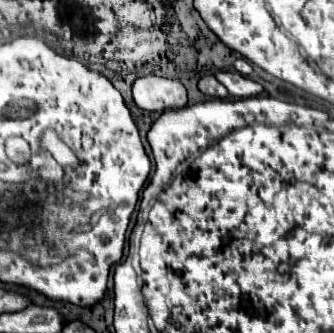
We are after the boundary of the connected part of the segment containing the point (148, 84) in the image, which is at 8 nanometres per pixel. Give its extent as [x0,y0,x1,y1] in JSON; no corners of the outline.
[132,75,188,111]

